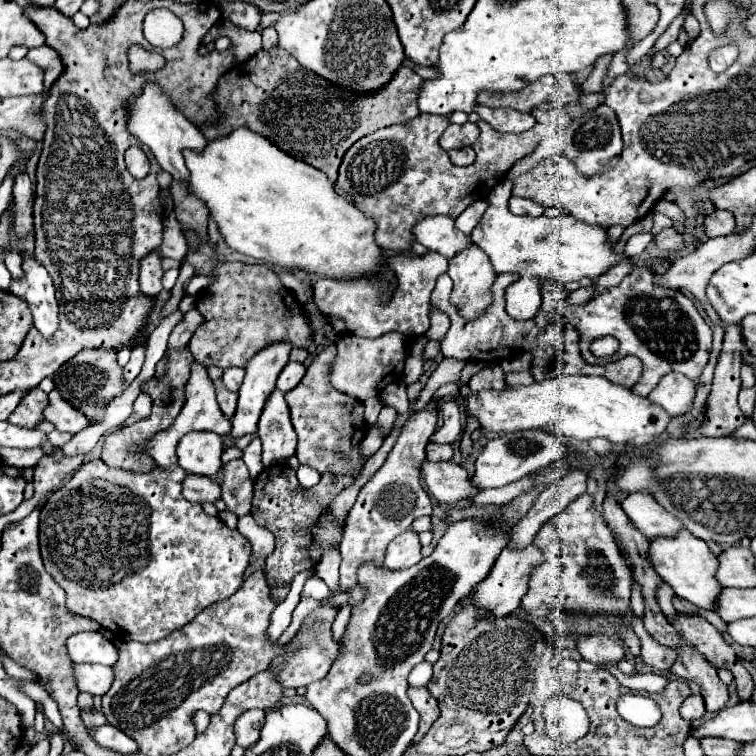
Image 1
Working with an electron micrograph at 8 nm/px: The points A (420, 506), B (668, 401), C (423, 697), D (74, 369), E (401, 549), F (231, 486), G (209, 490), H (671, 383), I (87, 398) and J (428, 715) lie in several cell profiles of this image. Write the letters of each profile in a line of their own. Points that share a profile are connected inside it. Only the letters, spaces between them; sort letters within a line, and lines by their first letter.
A
B H
C J
D I
E
F
G

